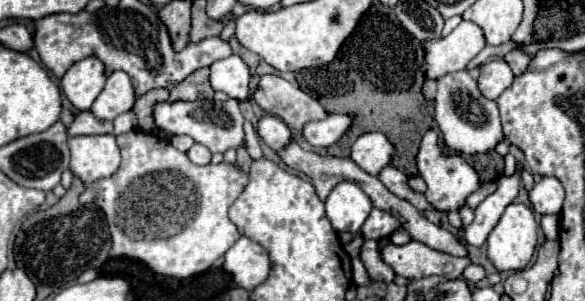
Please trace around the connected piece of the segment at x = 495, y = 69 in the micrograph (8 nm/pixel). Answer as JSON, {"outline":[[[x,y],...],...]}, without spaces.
{"outline":[[[494,59],[488,61],[480,67],[480,77],[478,77],[478,87],[486,99],[498,99],[504,89],[508,89],[514,81],[512,69],[504,59]]]}

